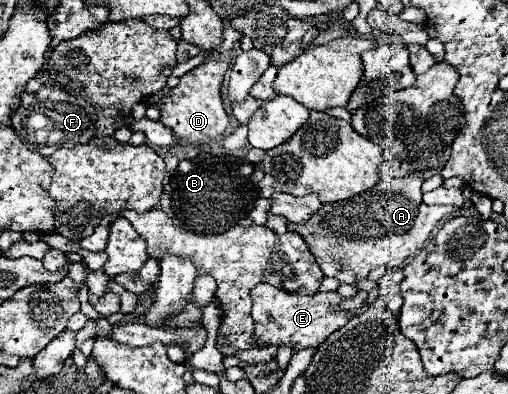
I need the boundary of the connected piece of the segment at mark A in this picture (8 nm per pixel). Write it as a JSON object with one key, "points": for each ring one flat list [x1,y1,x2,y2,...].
{"points":[[405,176,399,182,393,184,377,184,371,192,363,192,351,200,339,202,339,204,325,204,309,222,301,224,289,224,289,230,299,232,305,242,309,244,309,250,315,258,315,262,321,266,321,272,325,276,337,278,339,282,345,284,357,284,367,278,371,268,375,266,385,266,387,270,401,266,405,260,413,258,427,242,429,234,437,226,437,222,451,214,455,208,437,208,437,206,427,206,423,202,423,192,421,192,423,178,415,176]]}

